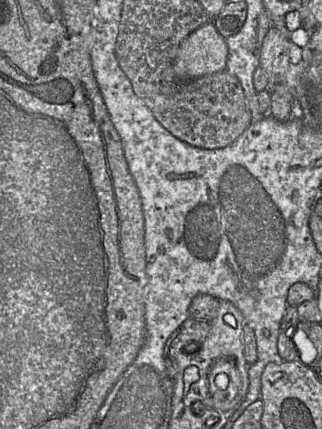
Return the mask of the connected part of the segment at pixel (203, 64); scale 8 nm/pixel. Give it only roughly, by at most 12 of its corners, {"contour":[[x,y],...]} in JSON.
{"contour":[[209,22],[182,41],[180,80],[226,70],[226,40]]}

